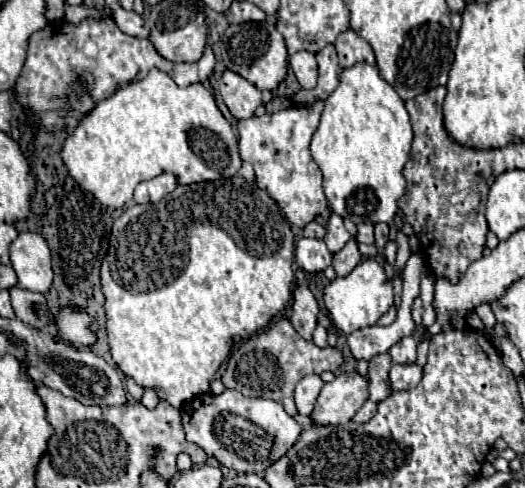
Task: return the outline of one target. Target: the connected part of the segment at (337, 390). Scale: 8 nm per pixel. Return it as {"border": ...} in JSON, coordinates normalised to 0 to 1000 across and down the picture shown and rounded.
{"border":[[[680,762],[646,766],[634,783],[611,795],[611,807],[592,844],[592,865],[604,873],[646,873],[665,865],[703,816],[699,775]]]}

